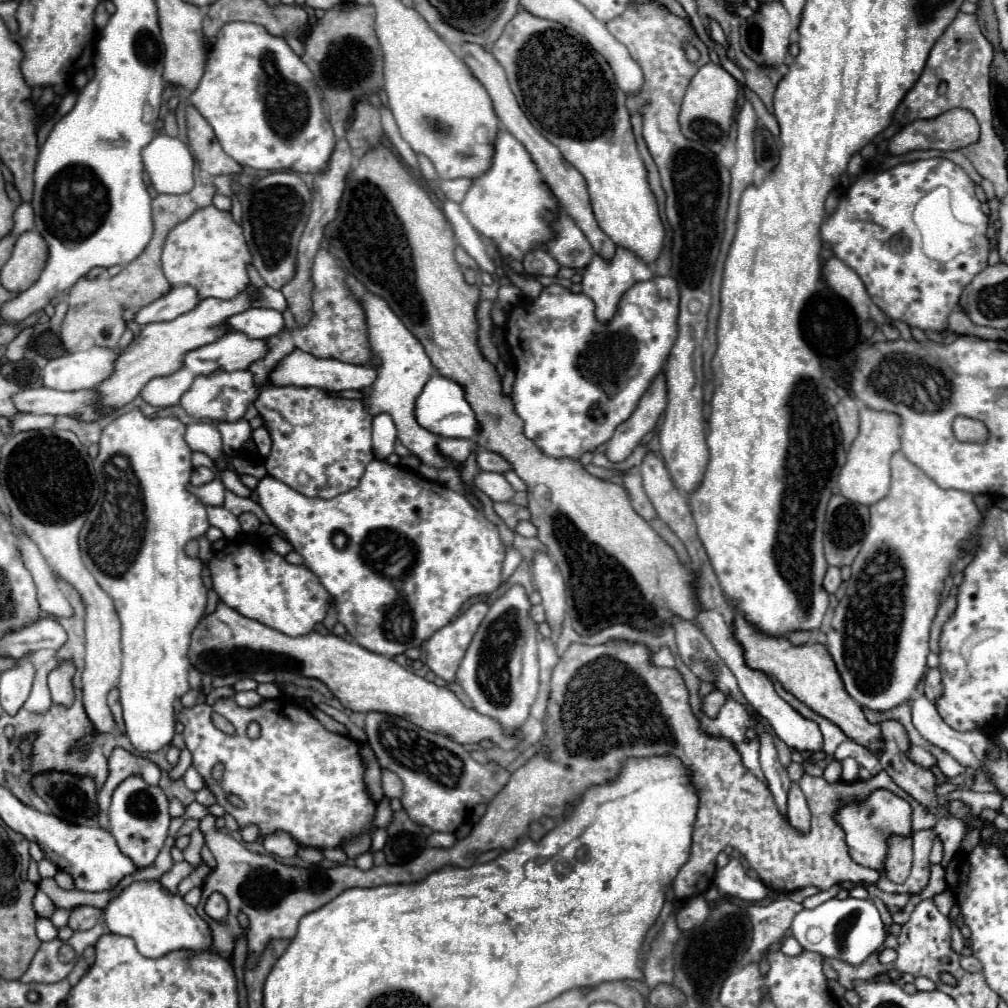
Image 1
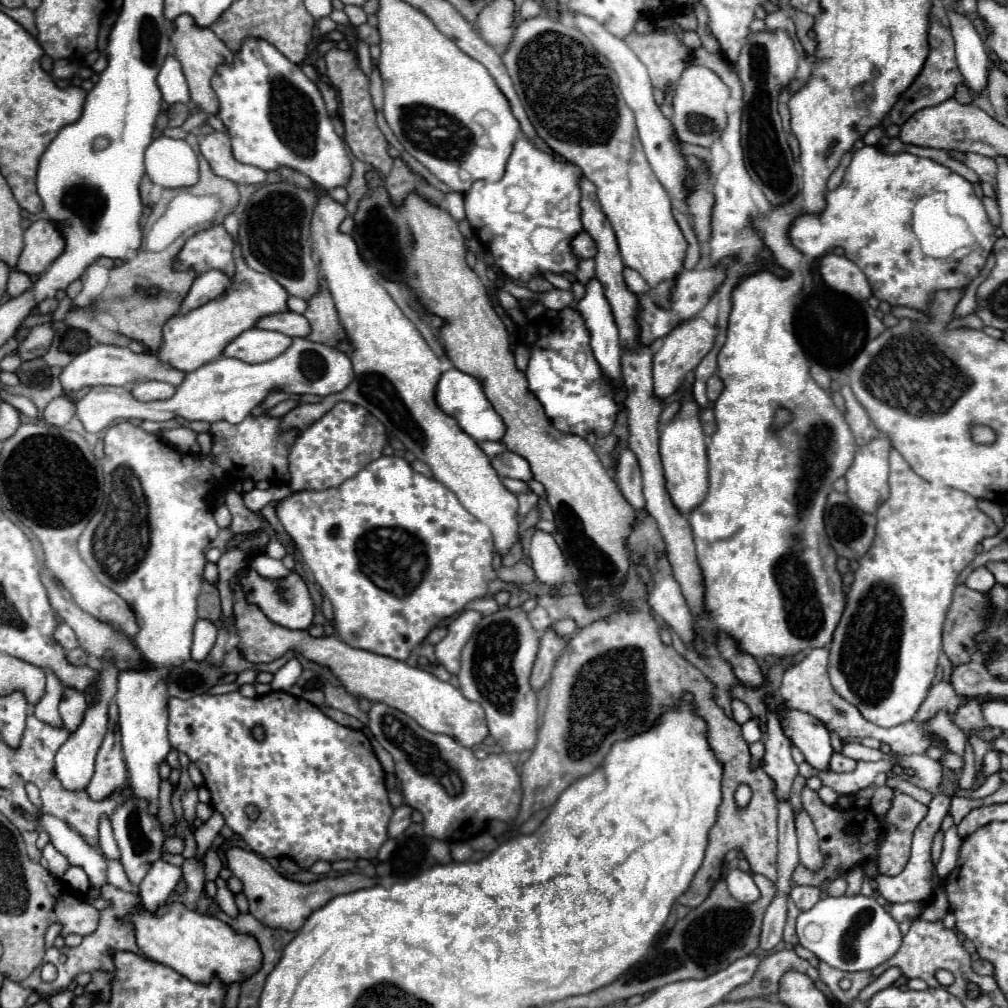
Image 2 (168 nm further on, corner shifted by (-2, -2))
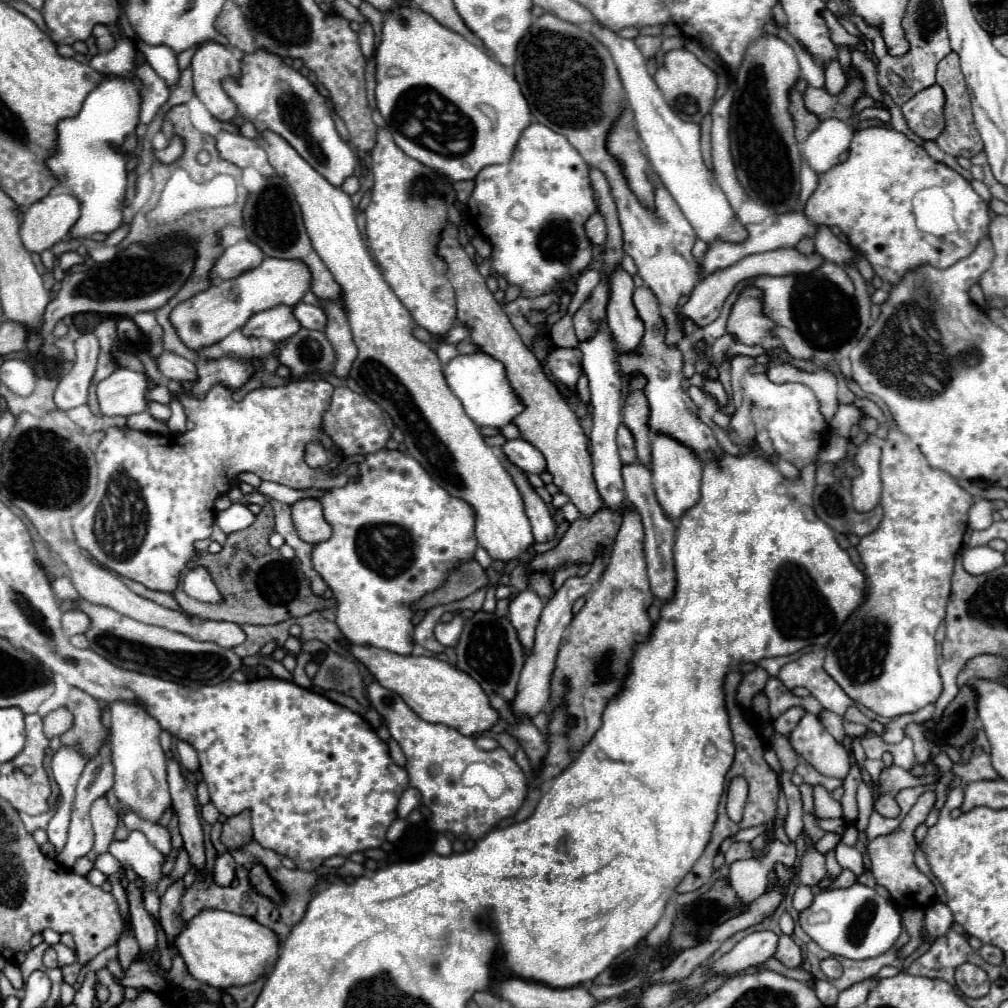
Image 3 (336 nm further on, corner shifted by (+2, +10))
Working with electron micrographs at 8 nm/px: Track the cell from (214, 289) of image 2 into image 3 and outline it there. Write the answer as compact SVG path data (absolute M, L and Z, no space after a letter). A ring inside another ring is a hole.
M242 239L222 253L222 257L216 261L216 265L212 269L212 277L214 279L238 277L238 275L258 267L262 263L262 259L264 259L262 249L248 239Z

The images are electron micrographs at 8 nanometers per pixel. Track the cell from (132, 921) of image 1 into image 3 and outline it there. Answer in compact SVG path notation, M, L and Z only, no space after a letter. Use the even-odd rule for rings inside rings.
M202 911L178 935L176 947L194 979L216 989L228 989L254 983L270 973L278 959L280 943L272 929L254 919L232 915L228 911Z

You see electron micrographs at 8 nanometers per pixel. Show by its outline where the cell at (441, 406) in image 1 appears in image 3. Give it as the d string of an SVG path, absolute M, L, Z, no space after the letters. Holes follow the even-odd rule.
M484 351L454 357L448 367L444 367L444 375L448 375L448 387L462 401L468 417L480 427L504 427L524 411L524 403L514 393L504 365Z

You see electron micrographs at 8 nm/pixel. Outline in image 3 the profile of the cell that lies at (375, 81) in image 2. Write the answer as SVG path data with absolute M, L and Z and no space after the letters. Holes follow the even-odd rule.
M364 23L360 33L358 33L358 39L360 39L360 47L362 47L362 53L366 57L370 57L374 53L374 31L372 31L372 25L370 23Z

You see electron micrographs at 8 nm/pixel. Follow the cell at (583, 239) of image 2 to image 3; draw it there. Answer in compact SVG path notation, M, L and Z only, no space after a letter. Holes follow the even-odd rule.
M594 213L586 223L586 235L594 245L604 245L606 241L606 225L600 213Z

